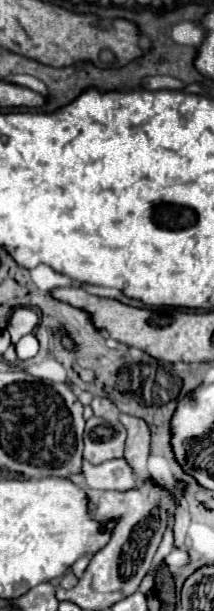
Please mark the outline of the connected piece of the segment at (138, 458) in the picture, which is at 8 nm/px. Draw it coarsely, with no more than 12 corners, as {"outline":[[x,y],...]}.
{"outline":[[121,414],[127,428],[123,458],[137,480],[147,472],[149,428],[141,418]]}

